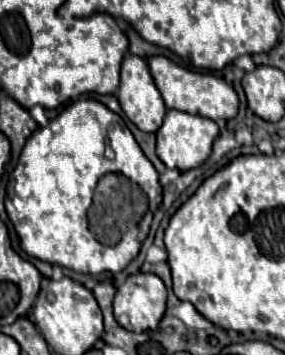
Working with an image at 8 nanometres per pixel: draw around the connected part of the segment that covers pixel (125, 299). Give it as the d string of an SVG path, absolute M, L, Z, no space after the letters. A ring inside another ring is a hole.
M136 273L117 287L113 313L122 327L142 333L156 329L166 311L166 287L154 273Z

